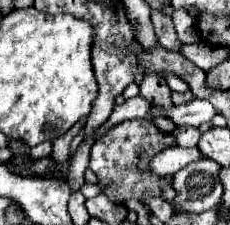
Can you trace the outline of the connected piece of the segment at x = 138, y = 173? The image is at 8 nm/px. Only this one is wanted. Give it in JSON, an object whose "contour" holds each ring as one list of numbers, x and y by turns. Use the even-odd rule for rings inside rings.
{"contour":[[148,118,124,120,92,144,88,168,98,176,98,186,102,188,110,202,126,204,132,198,142,202,148,196,162,196,160,188,162,178,172,180,170,176,160,176,150,168,150,160,170,146,176,146,174,136,158,130,152,120]]}

